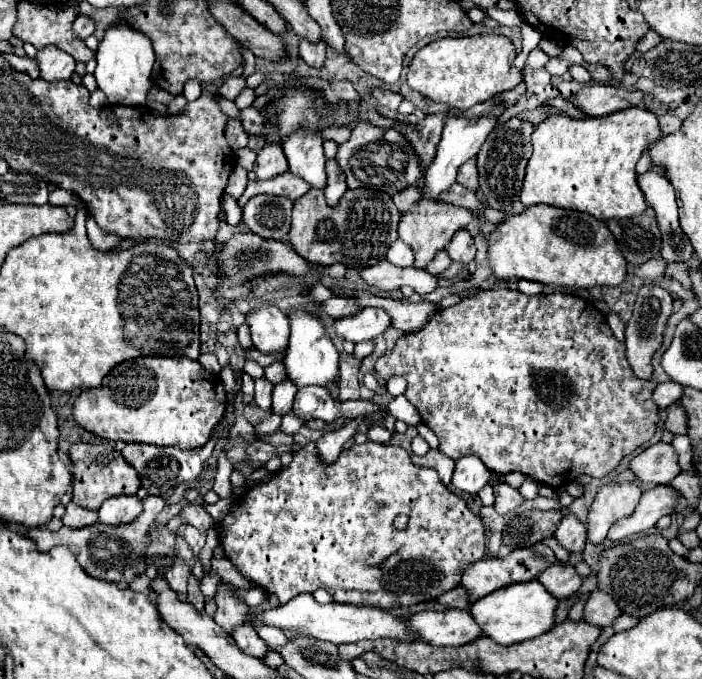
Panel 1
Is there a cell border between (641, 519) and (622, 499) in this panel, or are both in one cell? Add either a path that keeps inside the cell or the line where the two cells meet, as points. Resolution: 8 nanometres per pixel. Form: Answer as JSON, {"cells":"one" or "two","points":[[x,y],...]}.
{"cells":"two","points":[[607,539],[609,529],[615,521],[633,515],[644,491]]}

